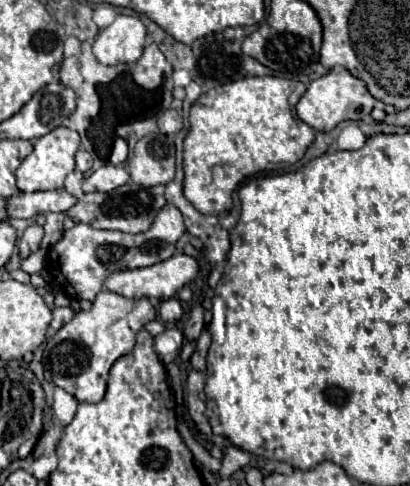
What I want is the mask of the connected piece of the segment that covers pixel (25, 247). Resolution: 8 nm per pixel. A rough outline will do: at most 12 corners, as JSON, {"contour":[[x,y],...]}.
{"contour":[[28,226],[20,240],[20,256],[36,252],[44,228]]}

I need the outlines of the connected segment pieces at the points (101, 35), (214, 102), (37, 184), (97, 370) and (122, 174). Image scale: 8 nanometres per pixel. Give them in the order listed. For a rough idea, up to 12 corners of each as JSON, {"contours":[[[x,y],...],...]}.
{"contours":[[[120,14],[92,46],[102,64],[138,62],[146,26]],[[298,80],[204,92],[184,138],[184,196],[232,208],[244,176],[296,164],[314,128]],[[58,126],[16,170],[22,192],[58,190],[80,136]],[[102,290],[44,344],[44,366],[78,402],[156,318],[148,298]],[[122,164],[102,166],[84,180],[84,192],[110,192],[130,178]]]}

